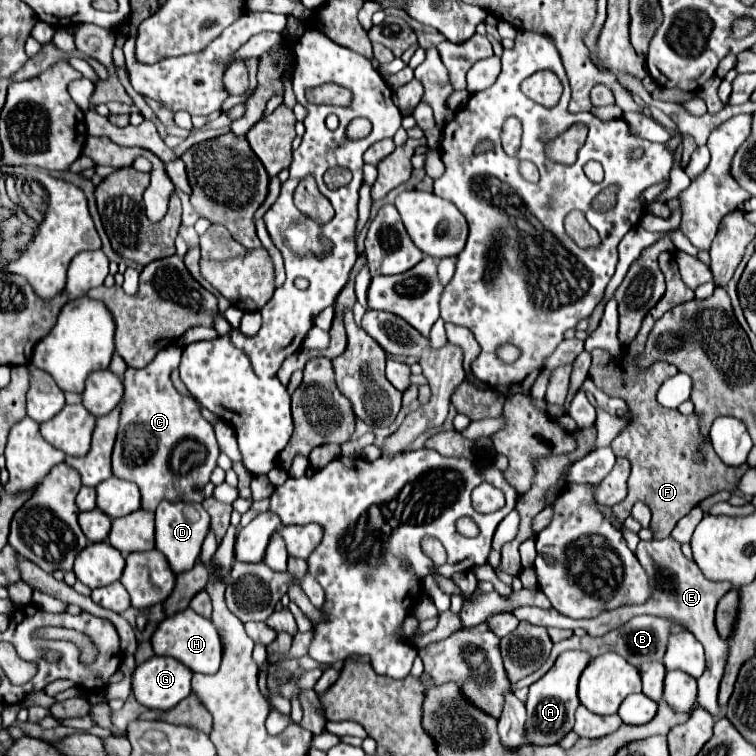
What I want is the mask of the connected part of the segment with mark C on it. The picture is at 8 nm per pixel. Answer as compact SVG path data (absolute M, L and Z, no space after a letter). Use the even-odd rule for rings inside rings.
M173 343L161 349L147 367L143 369L129 367L123 377L125 405L121 411L121 425L113 449L113 475L137 483L141 489L141 507L149 511L155 511L155 507L163 499L201 503L203 487L209 481L211 471L217 467L219 445L213 427L201 417L195 399L179 395L169 379L171 371L179 365L179 359L181 359L181 347ZM187 439L203 445L205 459L199 465L191 465L189 469L183 469L181 465L175 469L171 463L173 449ZM135 449L155 449L155 451L153 457L147 457L143 461L137 459Z

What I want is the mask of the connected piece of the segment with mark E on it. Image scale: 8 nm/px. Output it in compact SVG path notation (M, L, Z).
M667 537L667 539L651 539L651 541L639 541L637 545L637 559L639 563L643 565L643 569L647 571L649 579L651 579L651 585L653 585L653 597L645 603L645 605L629 605L625 609L613 609L609 613L601 613L601 617L595 617L595 619L569 619L561 613L557 613L555 609L539 609L539 607L517 607L513 609L511 613L519 619L519 621L527 621L527 623L533 623L533 625L543 625L543 627L565 627L565 629L577 629L577 627L583 627L589 631L591 637L601 637L621 625L625 625L625 621L629 621L631 617L635 615L657 615L657 617L665 617L669 621L675 621L683 627L687 627L699 641L701 645L705 647L705 659L707 659L707 669L705 673L697 679L697 685L699 685L699 697L697 697L697 703L709 711L715 719L721 719L725 717L721 707L719 707L719 701L717 701L717 693L719 693L719 683L721 683L721 677L723 677L723 667L725 667L725 659L727 659L727 645L725 641L719 637L713 621L715 621L715 607L717 607L717 601L733 589L733 585L729 581L709 581L703 577L703 573L697 569L697 565L693 565L693 561L689 561L681 549L681 545L673 539L673 537Z

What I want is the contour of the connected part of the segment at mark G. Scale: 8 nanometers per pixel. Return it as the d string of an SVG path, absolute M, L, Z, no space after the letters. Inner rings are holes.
M153 655L137 665L131 687L135 699L147 709L173 709L191 693L191 669L173 657Z

